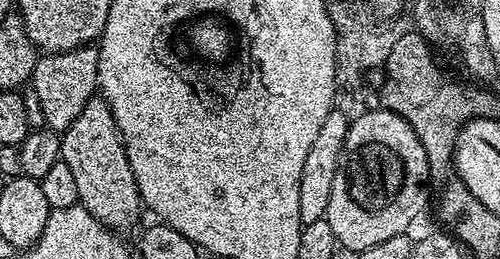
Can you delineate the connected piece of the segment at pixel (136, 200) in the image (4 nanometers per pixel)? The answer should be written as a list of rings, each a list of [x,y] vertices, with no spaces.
[[[94,96],[87,100],[75,124],[63,131],[61,161],[71,168],[79,191],[80,206],[87,208],[87,212],[110,228],[120,228],[122,231],[132,228],[137,213],[143,210],[141,193],[135,184],[135,172],[131,172],[131,164],[127,160],[121,129],[115,124],[115,116],[104,98]]]

